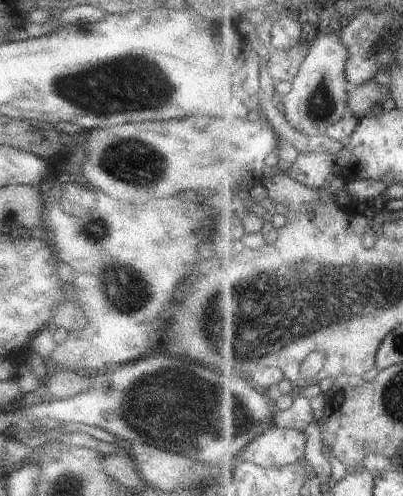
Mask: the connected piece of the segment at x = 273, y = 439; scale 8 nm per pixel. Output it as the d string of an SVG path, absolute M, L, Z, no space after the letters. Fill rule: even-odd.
M274 426L256 436L238 455L263 468L281 468L306 453L306 435L292 428Z

